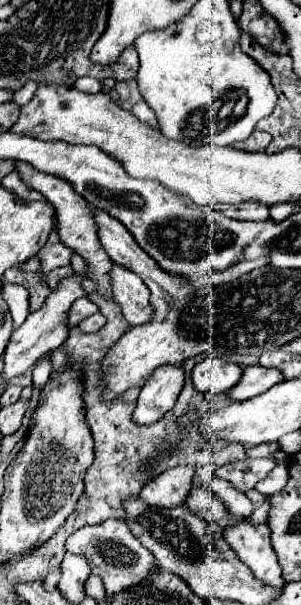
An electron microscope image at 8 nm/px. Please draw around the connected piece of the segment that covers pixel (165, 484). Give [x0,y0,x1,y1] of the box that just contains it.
[140,465,196,507]

